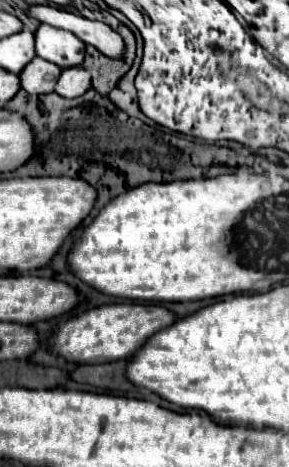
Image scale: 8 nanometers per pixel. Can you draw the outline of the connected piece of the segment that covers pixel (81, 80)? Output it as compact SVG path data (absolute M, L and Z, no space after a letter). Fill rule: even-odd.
M66 67L62 69L60 77L58 77L58 85L56 85L56 93L66 97L66 99L74 99L84 95L90 89L90 73L82 67Z

